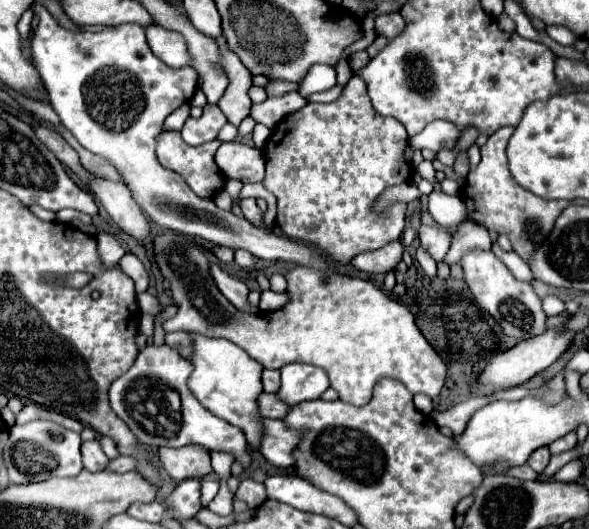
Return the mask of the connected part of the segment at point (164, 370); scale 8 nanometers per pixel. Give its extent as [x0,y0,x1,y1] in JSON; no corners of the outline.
[110,346,252,470]

